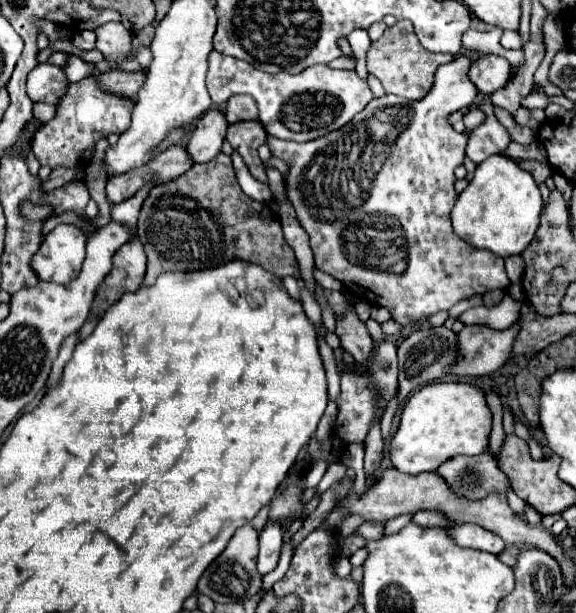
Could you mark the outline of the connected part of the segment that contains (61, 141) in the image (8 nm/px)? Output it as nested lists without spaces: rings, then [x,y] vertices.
[[[97,77],[83,79],[81,83],[69,85],[65,99],[59,103],[59,111],[55,119],[41,125],[31,141],[31,149],[37,155],[41,165],[55,167],[75,167],[81,163],[81,155],[85,151],[93,151],[95,143],[109,133],[123,133],[131,123],[133,99],[117,97],[105,93],[97,85]]]

